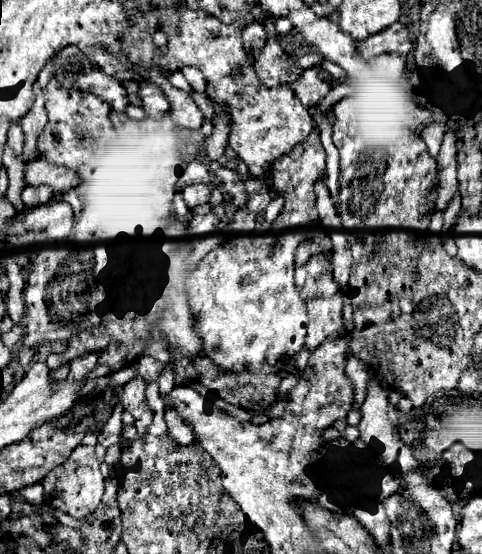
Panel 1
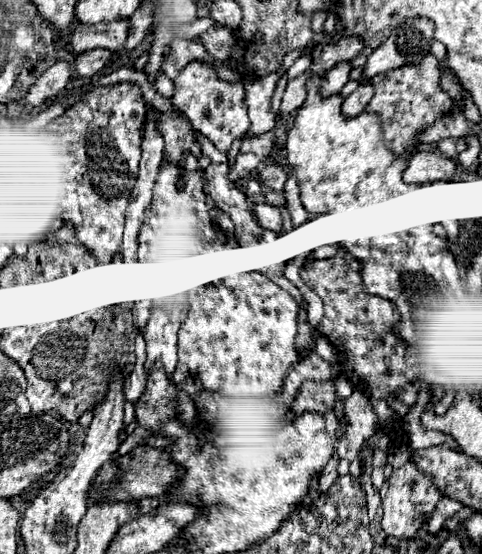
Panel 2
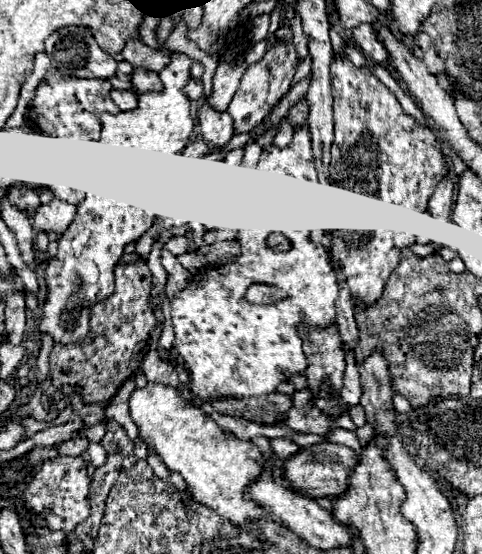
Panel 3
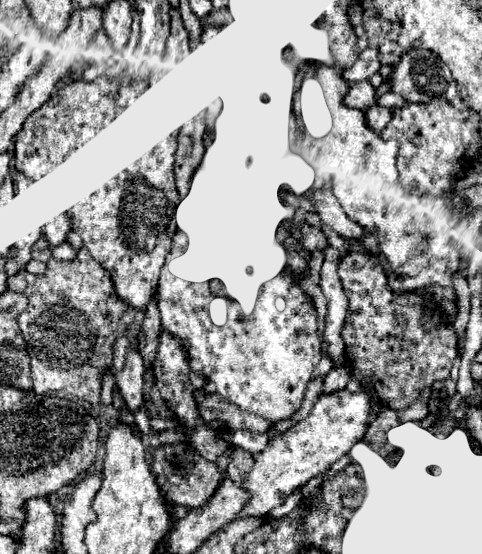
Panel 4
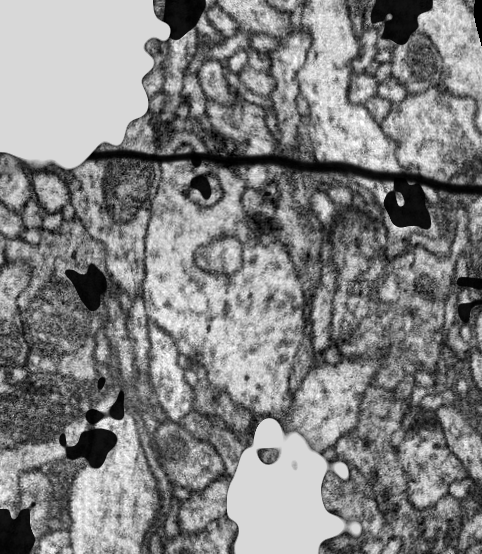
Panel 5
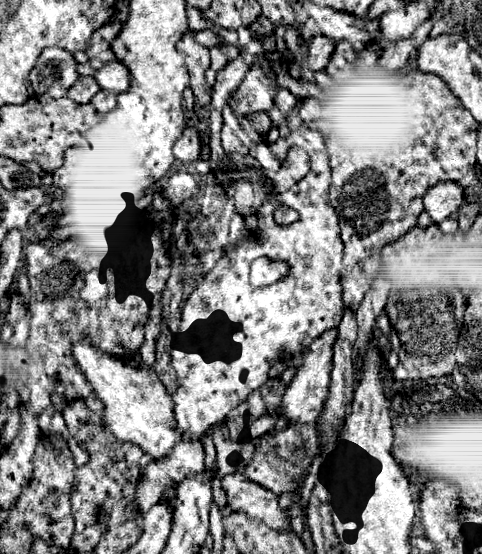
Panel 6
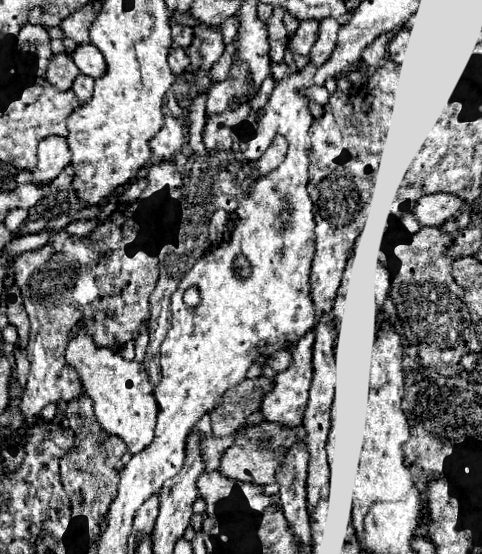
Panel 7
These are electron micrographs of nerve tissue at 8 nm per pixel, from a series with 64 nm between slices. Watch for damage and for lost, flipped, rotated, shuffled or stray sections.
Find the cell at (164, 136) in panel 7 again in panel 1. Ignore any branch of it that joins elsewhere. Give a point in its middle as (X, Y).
(194, 194)

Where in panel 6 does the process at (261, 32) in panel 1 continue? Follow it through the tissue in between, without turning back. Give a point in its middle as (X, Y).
(263, 26)

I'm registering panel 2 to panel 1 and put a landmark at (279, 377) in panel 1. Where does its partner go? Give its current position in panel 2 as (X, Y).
(198, 390)

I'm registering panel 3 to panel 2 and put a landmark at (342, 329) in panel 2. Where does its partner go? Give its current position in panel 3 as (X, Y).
(139, 326)

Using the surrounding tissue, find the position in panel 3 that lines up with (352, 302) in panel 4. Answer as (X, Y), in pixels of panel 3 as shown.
(140, 299)

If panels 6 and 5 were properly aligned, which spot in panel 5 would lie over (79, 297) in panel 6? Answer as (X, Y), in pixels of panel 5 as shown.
(402, 296)

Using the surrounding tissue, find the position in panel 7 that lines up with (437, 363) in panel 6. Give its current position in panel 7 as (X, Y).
(454, 356)

